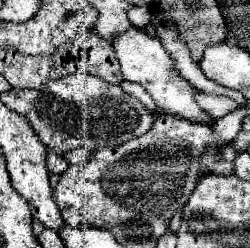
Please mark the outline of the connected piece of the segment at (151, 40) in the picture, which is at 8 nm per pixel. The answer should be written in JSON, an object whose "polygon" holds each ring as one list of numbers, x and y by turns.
{"polygon":[[130,26,126,32,122,32,120,36,114,38,112,46,114,46,116,58,120,62,124,80,144,86,150,92,150,96,154,98,154,102,160,104,164,114,172,114,172,116,178,116,178,118,184,118,190,122,202,122,202,124,214,122,212,118,208,118,208,114,204,114,204,110,200,110,200,106,196,104,196,88,190,86,188,80,184,80,178,74,170,54,162,48,158,38,146,34,142,28]]}

